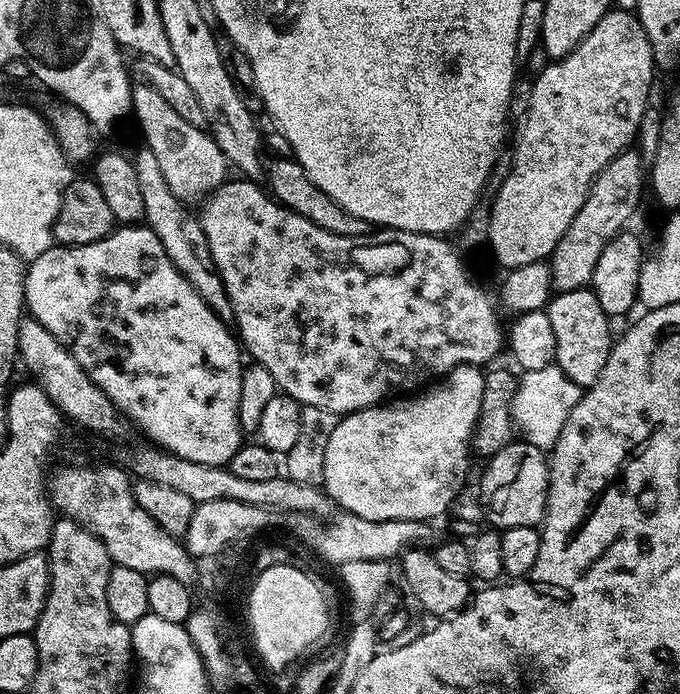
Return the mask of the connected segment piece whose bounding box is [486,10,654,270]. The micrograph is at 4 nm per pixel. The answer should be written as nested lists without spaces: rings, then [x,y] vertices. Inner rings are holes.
[[[609,10],[605,16],[600,19],[598,26],[586,34],[584,41],[571,52],[569,56],[563,56],[562,59],[547,65],[540,72],[540,77],[536,76],[533,86],[532,105],[528,125],[524,128],[524,133],[520,136],[520,141],[516,144],[517,164],[511,165],[507,178],[501,182],[500,187],[495,189],[494,196],[496,201],[490,204],[490,215],[488,217],[488,231],[486,233],[487,243],[492,243],[492,252],[496,255],[498,263],[504,267],[504,270],[511,270],[518,266],[526,266],[526,262],[538,262],[539,260],[548,260],[551,257],[554,246],[566,234],[570,222],[574,222],[574,214],[582,210],[582,202],[586,202],[588,191],[592,188],[592,183],[596,180],[596,175],[612,161],[618,153],[625,151],[628,144],[637,139],[640,131],[640,119],[644,113],[644,108],[650,102],[648,96],[648,87],[652,84],[652,72],[654,65],[652,62],[652,44],[648,41],[646,30],[640,24],[640,17],[628,10]]]

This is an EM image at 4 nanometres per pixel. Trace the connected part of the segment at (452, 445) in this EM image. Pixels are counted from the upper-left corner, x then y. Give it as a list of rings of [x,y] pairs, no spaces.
[[[463,364],[443,377],[442,382],[432,386],[437,388],[424,390],[429,392],[421,391],[407,398],[381,402],[374,408],[363,408],[341,415],[334,426],[334,434],[330,434],[330,443],[326,446],[322,485],[333,505],[347,515],[367,520],[432,522],[435,516],[442,515],[444,511],[447,513],[455,496],[463,491],[469,479],[468,452],[470,456],[486,379],[485,373],[480,372],[483,371],[475,364]]]

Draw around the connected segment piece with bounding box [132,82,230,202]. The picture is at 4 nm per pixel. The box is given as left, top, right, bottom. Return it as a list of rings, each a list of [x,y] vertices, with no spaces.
[[[143,82],[137,83],[132,89],[132,116],[140,127],[141,134],[144,135],[143,143],[150,150],[154,150],[154,158],[158,158],[162,175],[166,177],[170,190],[174,190],[179,200],[199,201],[225,183],[230,165],[224,159],[222,149],[212,141],[211,135],[204,128],[186,122],[182,114],[177,114],[163,100],[162,94],[158,94],[158,90]]]

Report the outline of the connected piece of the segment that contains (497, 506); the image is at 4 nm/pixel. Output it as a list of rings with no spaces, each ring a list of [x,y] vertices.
[[[525,442],[507,444],[498,454],[487,461],[488,469],[478,480],[484,520],[493,529],[503,530],[514,526],[543,525],[544,514],[548,511],[548,469],[549,457],[538,446]]]

